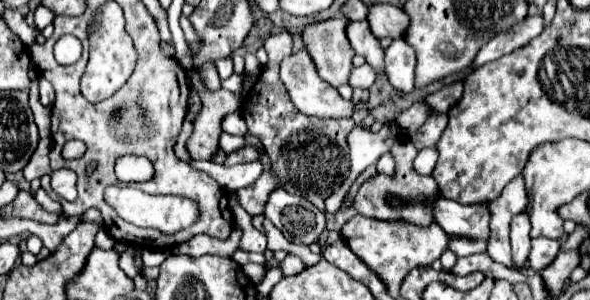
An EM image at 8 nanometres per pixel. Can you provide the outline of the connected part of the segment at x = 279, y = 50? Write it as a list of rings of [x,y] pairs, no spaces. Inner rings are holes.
[[[277,31],[265,39],[265,51],[269,53],[269,63],[263,67],[257,83],[245,97],[245,105],[251,109],[251,133],[263,143],[267,155],[271,157],[271,167],[279,175],[281,187],[299,193],[309,199],[317,209],[325,211],[323,201],[331,195],[349,171],[347,153],[347,133],[353,129],[353,119],[321,119],[309,117],[295,109],[281,79],[279,63],[283,57],[291,55],[291,35],[287,31]]]

